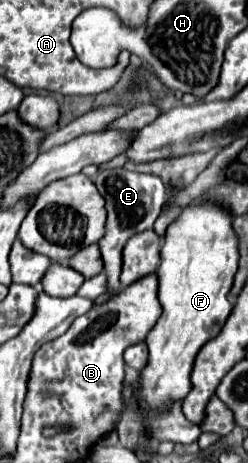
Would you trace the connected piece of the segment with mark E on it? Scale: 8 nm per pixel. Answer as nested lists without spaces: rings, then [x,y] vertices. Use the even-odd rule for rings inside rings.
[[[124,169],[114,171],[100,171],[96,177],[92,177],[96,189],[106,201],[108,209],[108,221],[106,221],[106,235],[100,239],[100,253],[104,257],[104,273],[108,275],[108,291],[120,289],[120,267],[122,267],[122,249],[126,241],[150,229],[154,221],[160,215],[160,207],[166,201],[166,187],[160,177],[156,175],[144,175],[144,173],[132,173]]]

